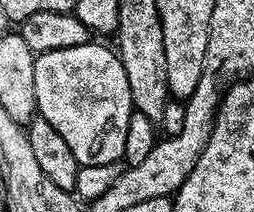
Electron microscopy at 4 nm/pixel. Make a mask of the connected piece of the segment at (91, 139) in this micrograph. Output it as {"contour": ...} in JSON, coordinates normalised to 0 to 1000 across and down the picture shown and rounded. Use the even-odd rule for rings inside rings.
{"contour":[[[354,198],[327,217],[264,217],[264,236],[185,236],[138,292],[138,462],[157,561],[201,575],[248,670],[295,726],[319,783],[406,783],[465,769],[484,741],[484,665],[500,651],[500,575],[531,524],[500,349],[484,349],[476,278],[441,222]]]}

